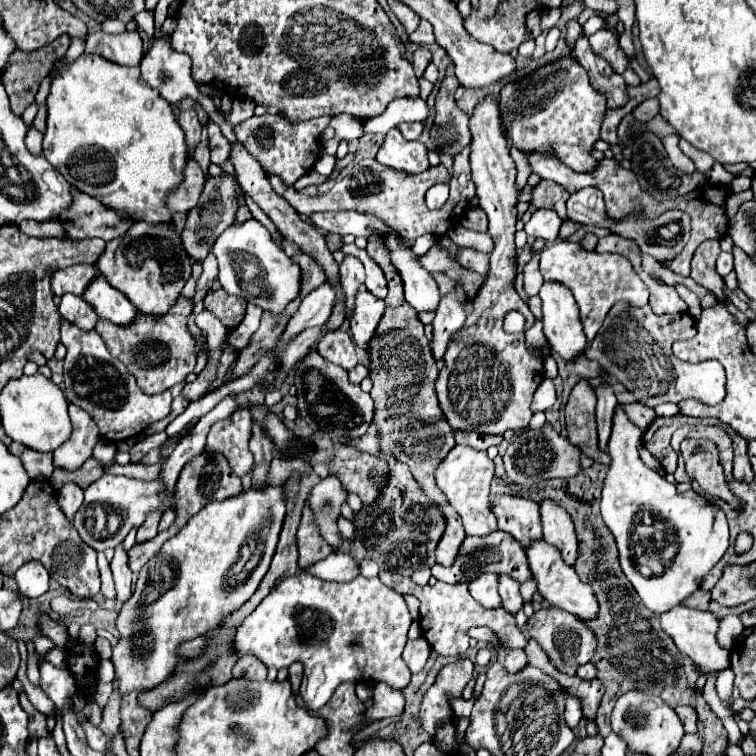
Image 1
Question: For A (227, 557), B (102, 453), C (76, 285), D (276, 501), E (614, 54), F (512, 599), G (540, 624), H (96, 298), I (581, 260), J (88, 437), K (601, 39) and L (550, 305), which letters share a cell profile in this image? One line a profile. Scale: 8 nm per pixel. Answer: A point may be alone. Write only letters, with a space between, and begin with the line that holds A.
A D
B
C
E K
F
G
H
I
J
L

